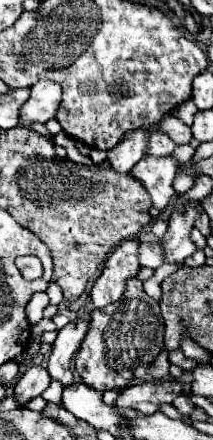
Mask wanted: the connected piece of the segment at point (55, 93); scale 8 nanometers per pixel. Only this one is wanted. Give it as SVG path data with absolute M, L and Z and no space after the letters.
M39 80L31 86L31 96L19 110L19 122L23 126L29 126L33 122L45 124L57 114L61 102L61 88L55 82Z

